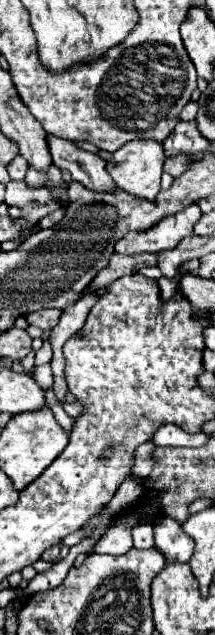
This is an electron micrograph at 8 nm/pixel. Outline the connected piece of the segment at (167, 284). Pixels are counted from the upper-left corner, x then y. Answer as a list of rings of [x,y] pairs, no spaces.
[[[178,267],[174,278],[169,279],[163,276],[157,281],[159,289],[161,290],[161,297],[164,300],[169,300],[169,298],[174,296],[180,276],[183,274],[182,269]]]

